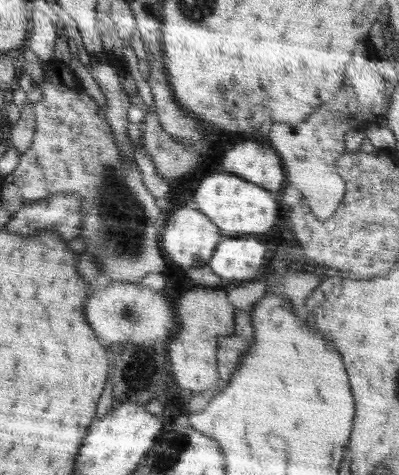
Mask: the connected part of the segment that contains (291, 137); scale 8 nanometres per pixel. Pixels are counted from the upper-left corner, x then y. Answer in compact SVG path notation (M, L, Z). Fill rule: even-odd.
M318 107L305 121L301 123L274 123L271 126L270 146L281 158L284 168L288 170L286 182L294 184L302 193L302 199L309 206L309 210L316 215L318 220L328 220L338 208L345 195L345 182L337 171L337 158L345 151L345 134L350 130L350 124L340 122L328 108Z

